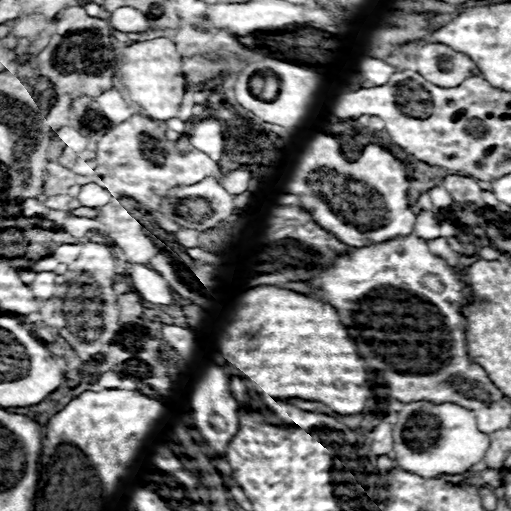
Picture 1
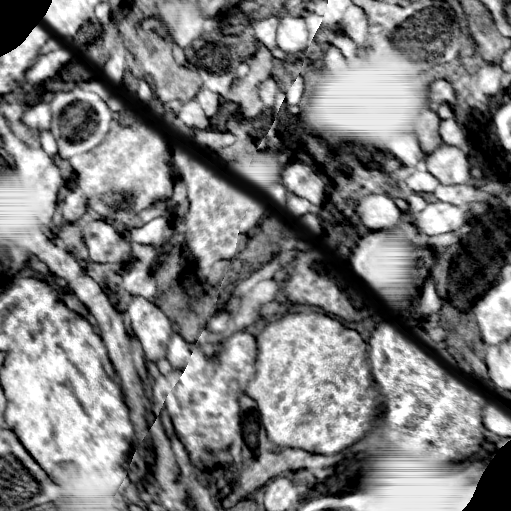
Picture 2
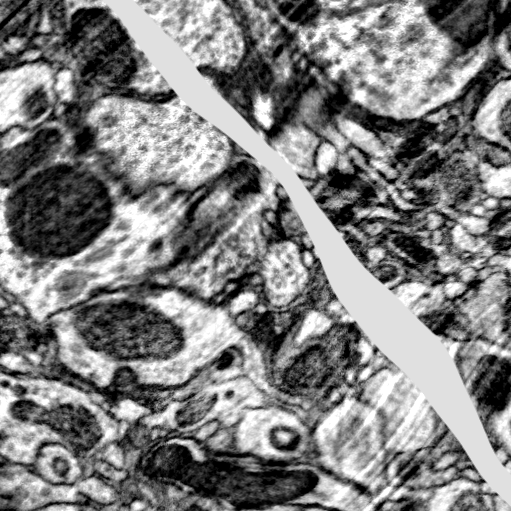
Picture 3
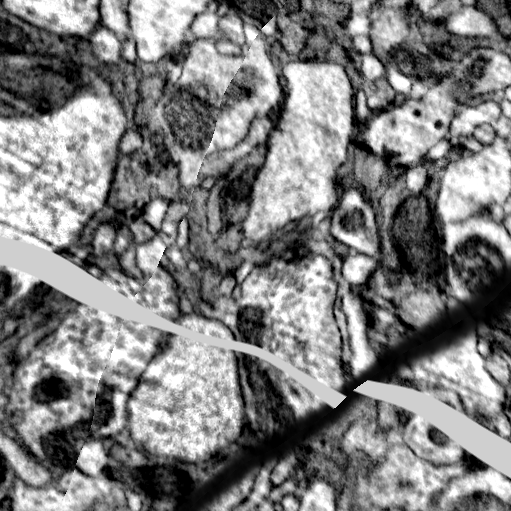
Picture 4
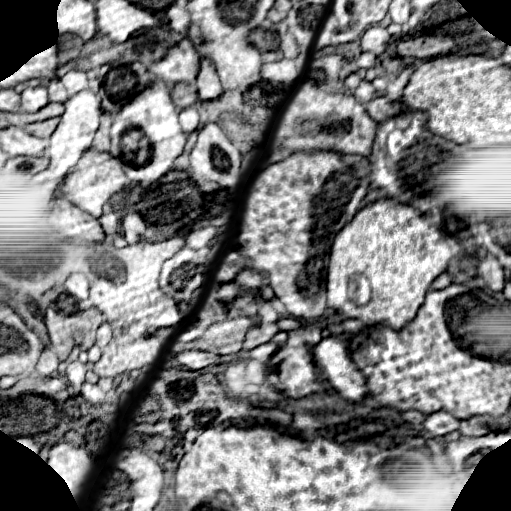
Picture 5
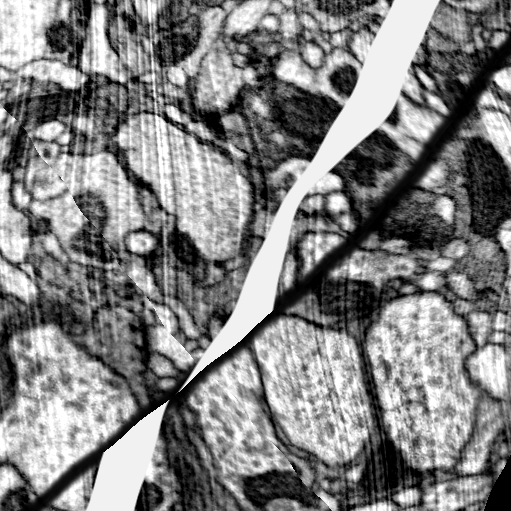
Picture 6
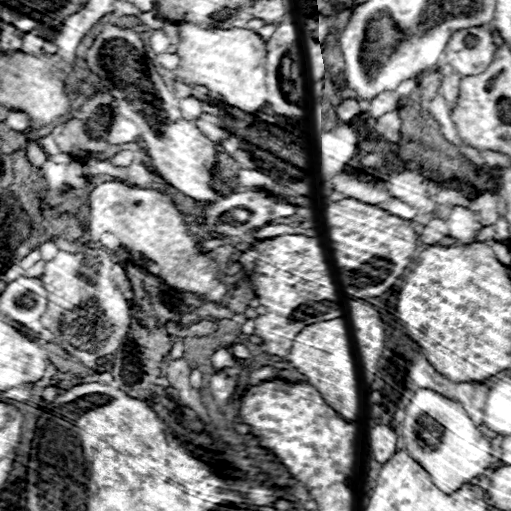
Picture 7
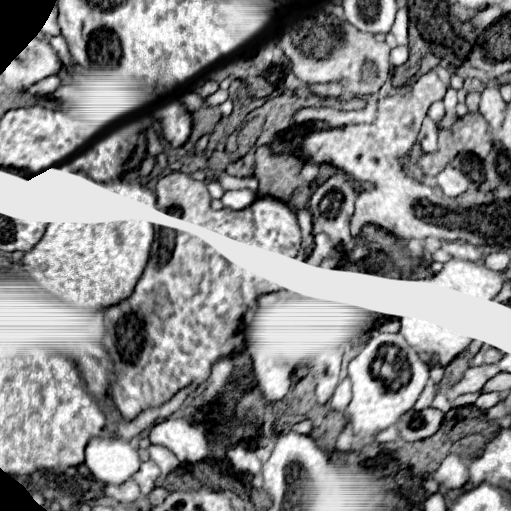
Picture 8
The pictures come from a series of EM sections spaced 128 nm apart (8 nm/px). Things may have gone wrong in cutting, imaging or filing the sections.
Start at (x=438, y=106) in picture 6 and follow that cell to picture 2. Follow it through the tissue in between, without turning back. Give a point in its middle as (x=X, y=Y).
(x=451, y=134)

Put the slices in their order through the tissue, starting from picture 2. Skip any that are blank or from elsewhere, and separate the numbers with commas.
2, 6, 4, 7, 8, 5, 1, 3

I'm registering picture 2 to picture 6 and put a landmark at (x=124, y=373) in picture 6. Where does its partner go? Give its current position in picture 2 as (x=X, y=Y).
(x=99, y=322)

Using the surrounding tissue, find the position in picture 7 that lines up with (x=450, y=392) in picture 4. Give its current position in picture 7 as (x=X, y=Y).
(x=452, y=30)

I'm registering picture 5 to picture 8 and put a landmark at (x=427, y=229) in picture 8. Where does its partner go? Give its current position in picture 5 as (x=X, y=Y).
(x=108, y=243)

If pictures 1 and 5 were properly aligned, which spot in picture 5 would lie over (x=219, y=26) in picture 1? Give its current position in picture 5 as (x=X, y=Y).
(x=71, y=145)

